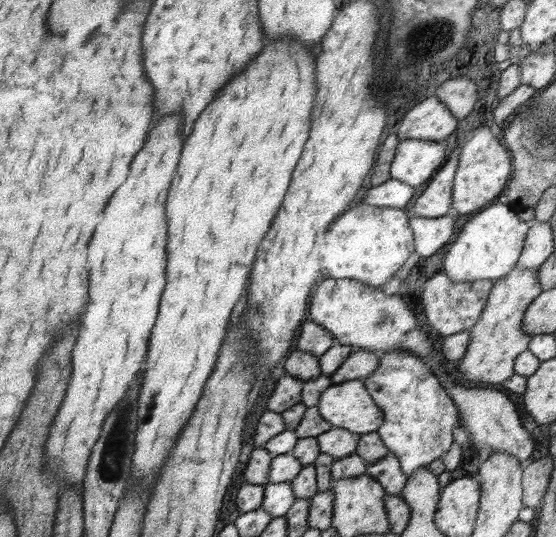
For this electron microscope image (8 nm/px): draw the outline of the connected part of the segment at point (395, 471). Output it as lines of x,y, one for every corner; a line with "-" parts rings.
393,453
375,462
367,462
367,474
384,486
387,494
400,496
407,475
401,470
399,461

